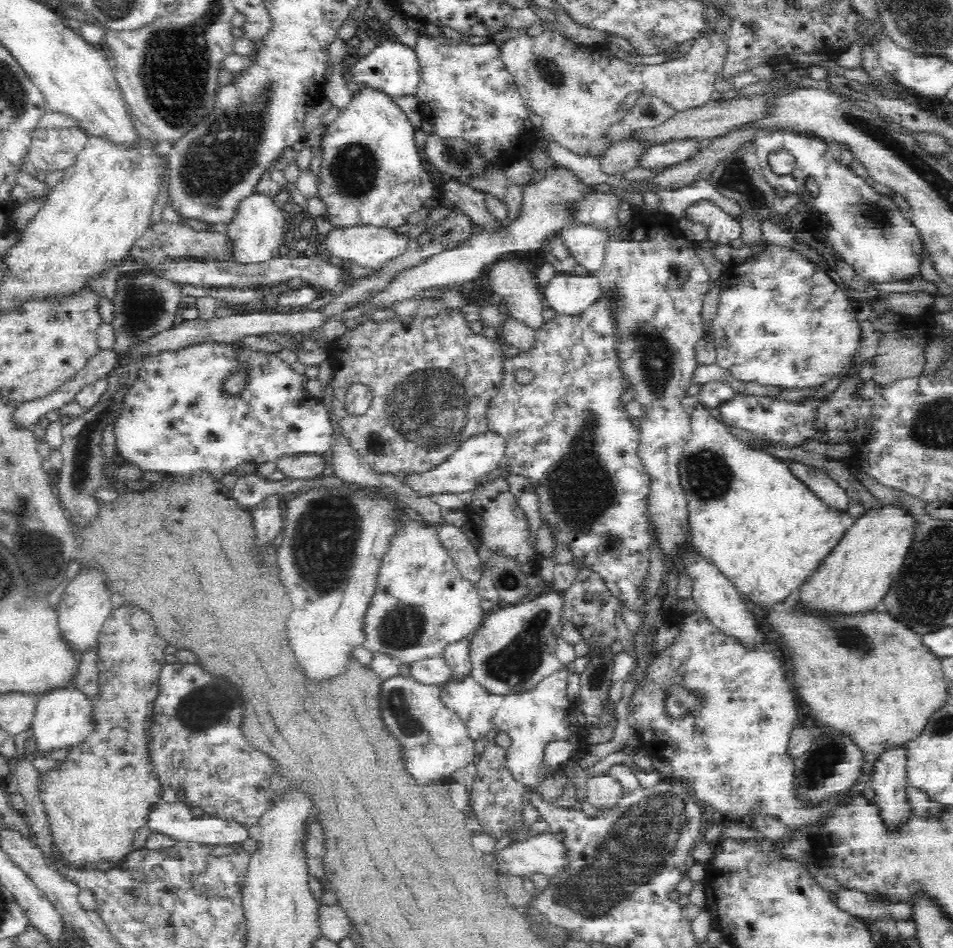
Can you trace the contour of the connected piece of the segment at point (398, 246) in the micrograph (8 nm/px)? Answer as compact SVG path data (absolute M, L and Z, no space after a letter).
M362 224L334 227L326 236L318 239L318 248L322 258L326 260L340 258L348 260L353 266L362 265L362 267L370 267L370 269L376 270L386 261L403 254L406 246L407 239L404 235L393 232L391 229Z

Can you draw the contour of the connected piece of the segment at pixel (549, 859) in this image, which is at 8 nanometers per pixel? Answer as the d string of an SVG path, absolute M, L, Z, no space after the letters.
M541 833L523 841L514 840L509 846L494 854L494 864L496 864L495 874L502 877L530 877L537 873L550 876L565 864L560 837Z

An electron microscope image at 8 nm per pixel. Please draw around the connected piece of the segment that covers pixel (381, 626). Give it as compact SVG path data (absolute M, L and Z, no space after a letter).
M412 521L408 528L395 536L380 567L376 594L365 618L367 639L363 646L374 652L390 654L402 664L410 665L426 657L443 658L451 644L474 635L485 621L488 613L482 609L480 601L477 586L465 580L456 563L440 544L432 526L421 527Z

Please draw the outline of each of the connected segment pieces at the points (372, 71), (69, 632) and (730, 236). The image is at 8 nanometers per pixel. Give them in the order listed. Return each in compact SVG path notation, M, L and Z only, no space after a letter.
M384 37L378 42L378 46L374 48L369 54L361 56L356 62L356 64L348 70L351 73L351 79L357 84L360 82L367 81L368 84L387 92L392 97L415 95L418 82L421 75L421 66L419 60L417 59L416 52L412 49L412 46L401 44L399 41L394 40L394 38Z
M82 570L71 579L61 594L56 612L58 635L76 662L80 662L86 652L97 648L101 628L113 609L110 596L110 591L102 585L102 575L96 575L96 571Z
M701 200L689 206L686 211L686 217L706 227L709 240L714 243L730 246L730 242L742 236L743 228L740 219L725 213L712 201Z

